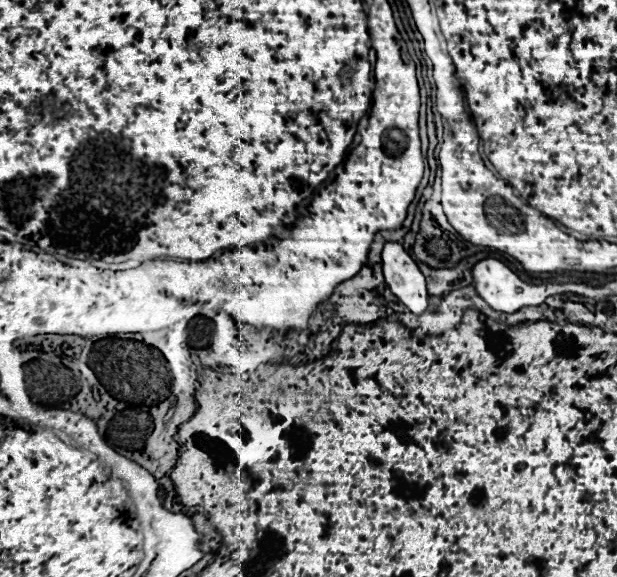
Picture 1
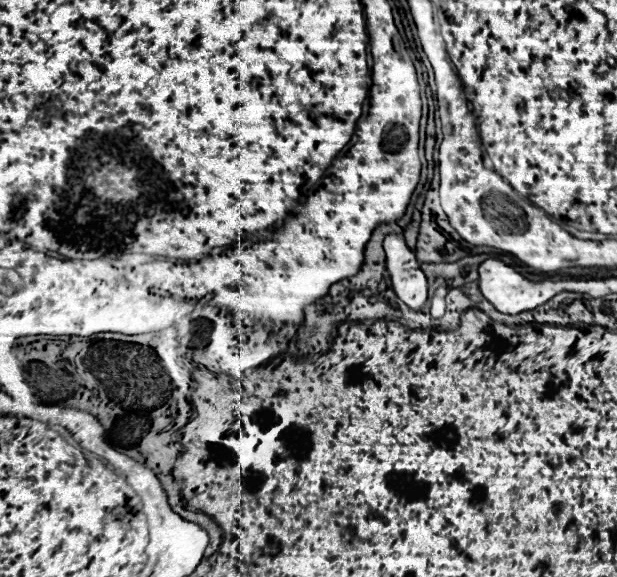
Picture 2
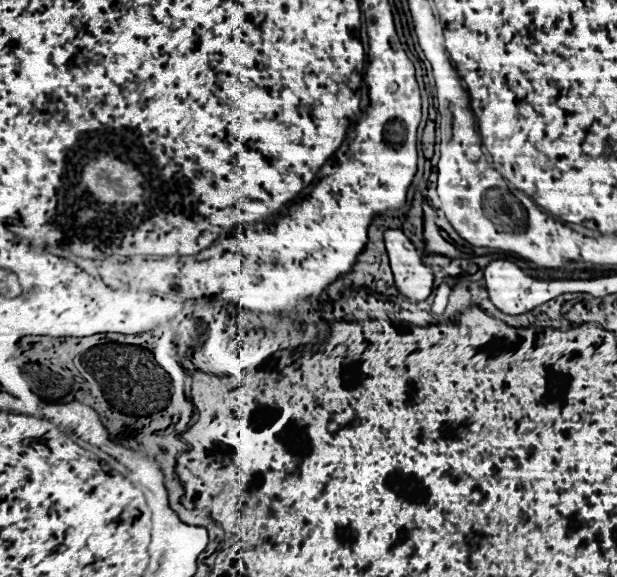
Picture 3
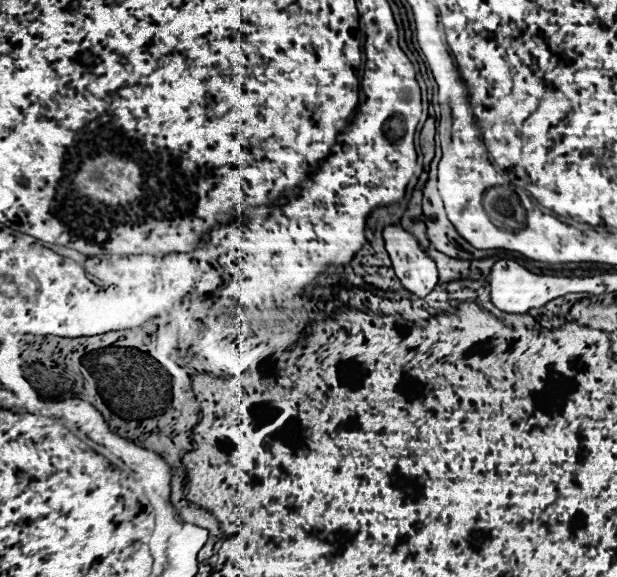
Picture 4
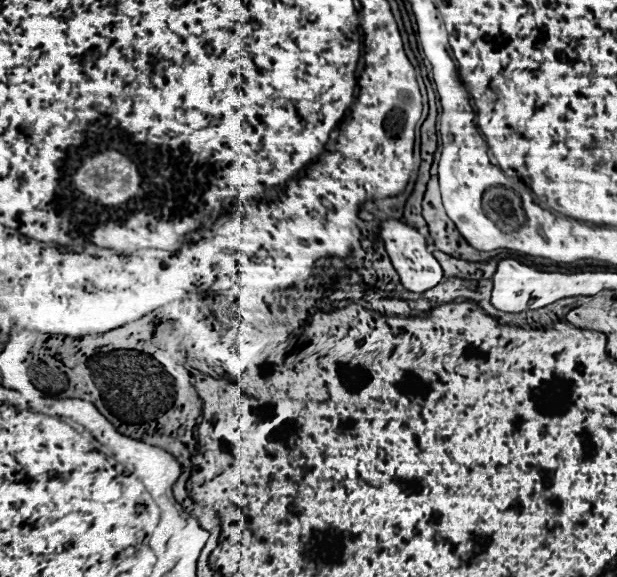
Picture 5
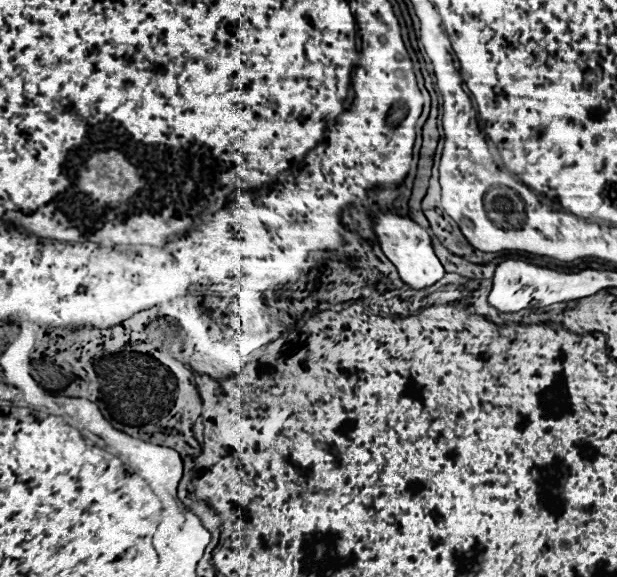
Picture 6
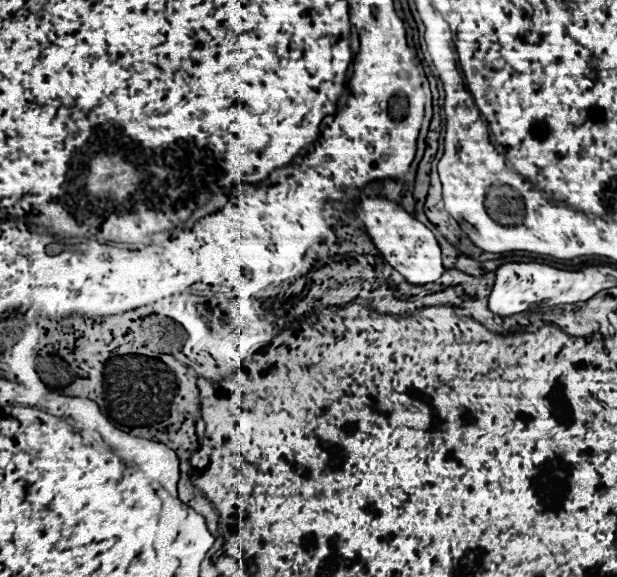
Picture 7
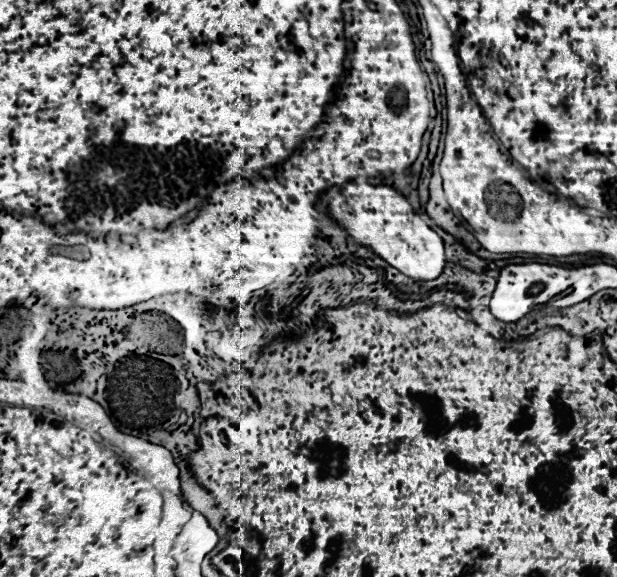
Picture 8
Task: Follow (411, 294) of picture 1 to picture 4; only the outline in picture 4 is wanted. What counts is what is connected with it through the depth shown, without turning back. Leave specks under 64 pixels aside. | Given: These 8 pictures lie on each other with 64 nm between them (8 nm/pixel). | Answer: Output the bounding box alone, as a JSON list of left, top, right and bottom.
[384,226,438,298]

